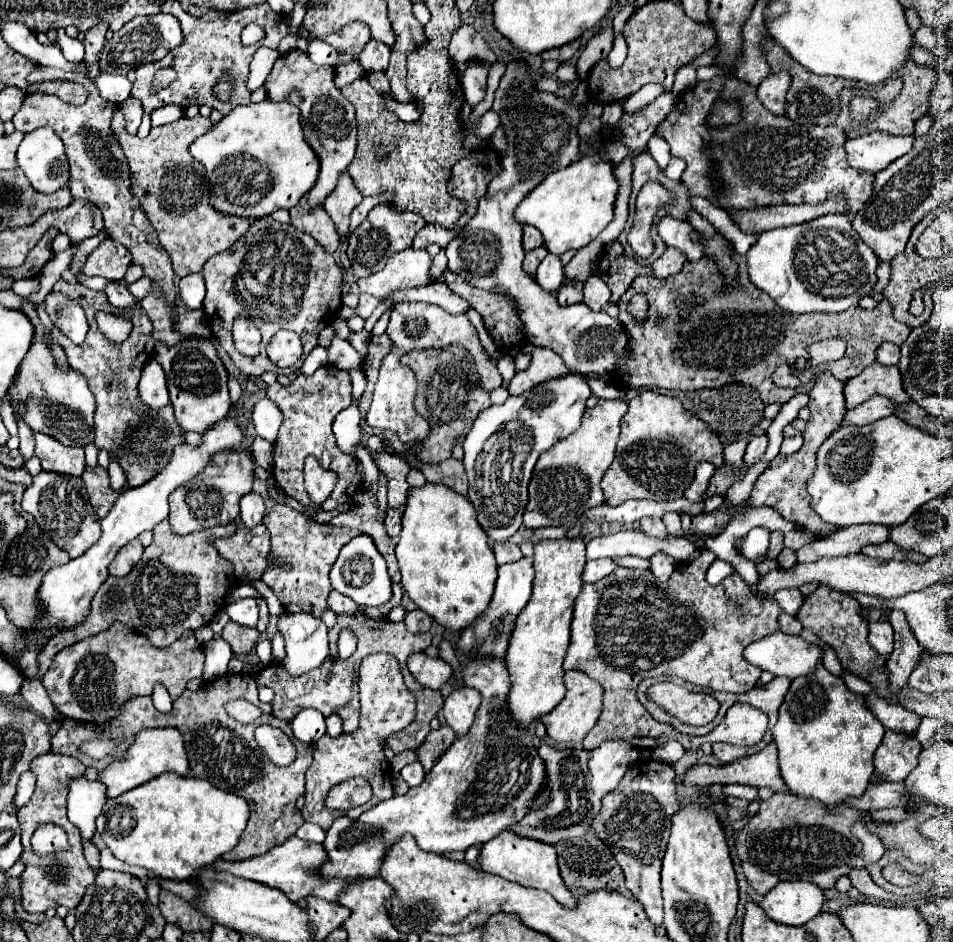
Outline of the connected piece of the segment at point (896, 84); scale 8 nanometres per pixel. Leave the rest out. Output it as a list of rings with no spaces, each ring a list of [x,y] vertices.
[[[896,77],[896,79],[884,83],[882,89],[874,89],[874,99],[882,101],[882,103],[888,103],[888,101],[896,99],[896,95],[900,93],[900,87],[902,87],[902,79]]]

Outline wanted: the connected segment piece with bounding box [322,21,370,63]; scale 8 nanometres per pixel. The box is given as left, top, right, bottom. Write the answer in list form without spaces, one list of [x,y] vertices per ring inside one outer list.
[[[355,21],[342,27],[340,33],[332,33],[322,39],[342,53],[344,63],[350,63],[358,59],[360,49],[370,41],[370,27],[366,23]]]

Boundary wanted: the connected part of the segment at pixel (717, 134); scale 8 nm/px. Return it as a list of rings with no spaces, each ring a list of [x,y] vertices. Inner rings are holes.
[[[722,75],[696,83],[694,89],[684,93],[668,119],[658,125],[656,133],[668,141],[672,155],[682,157],[688,163],[682,181],[688,185],[690,193],[704,197],[718,207],[754,209],[780,203],[818,205],[830,195],[846,195],[850,207],[860,211],[868,201],[868,195],[872,195],[874,173],[850,167],[844,151],[845,131],[852,122],[849,103],[856,95],[860,95],[858,89],[842,89],[838,119],[826,127],[804,127],[780,115],[772,115],[758,101],[756,87],[742,83],[736,77]],[[716,99],[740,103],[742,119],[732,125],[710,127],[706,119],[710,117]]]

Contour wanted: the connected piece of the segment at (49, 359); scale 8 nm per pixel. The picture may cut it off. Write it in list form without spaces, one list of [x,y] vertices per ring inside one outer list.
[[[24,303],[20,307],[30,317],[32,325],[36,327],[36,337],[34,337],[34,343],[32,343],[30,351],[26,353],[26,357],[20,365],[20,371],[18,371],[12,387],[8,389],[8,399],[10,401],[16,401],[16,399],[26,401],[22,417],[34,431],[46,433],[60,443],[72,441],[72,443],[88,445],[88,443],[94,441],[94,427],[92,427],[94,409],[96,409],[94,395],[92,395],[86,379],[78,371],[64,373],[56,365],[50,345],[46,345],[42,341],[44,329],[42,329],[42,323],[38,321],[38,315],[36,315],[34,307],[36,307],[34,303]]]

